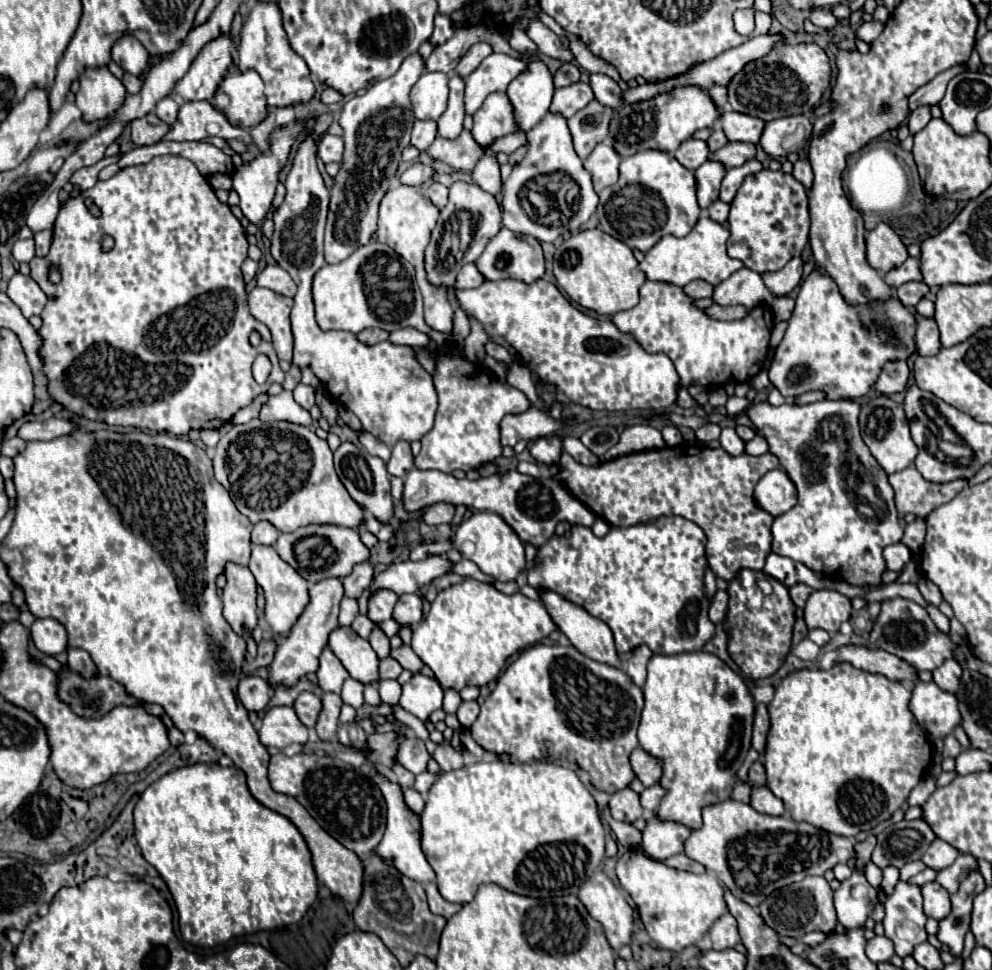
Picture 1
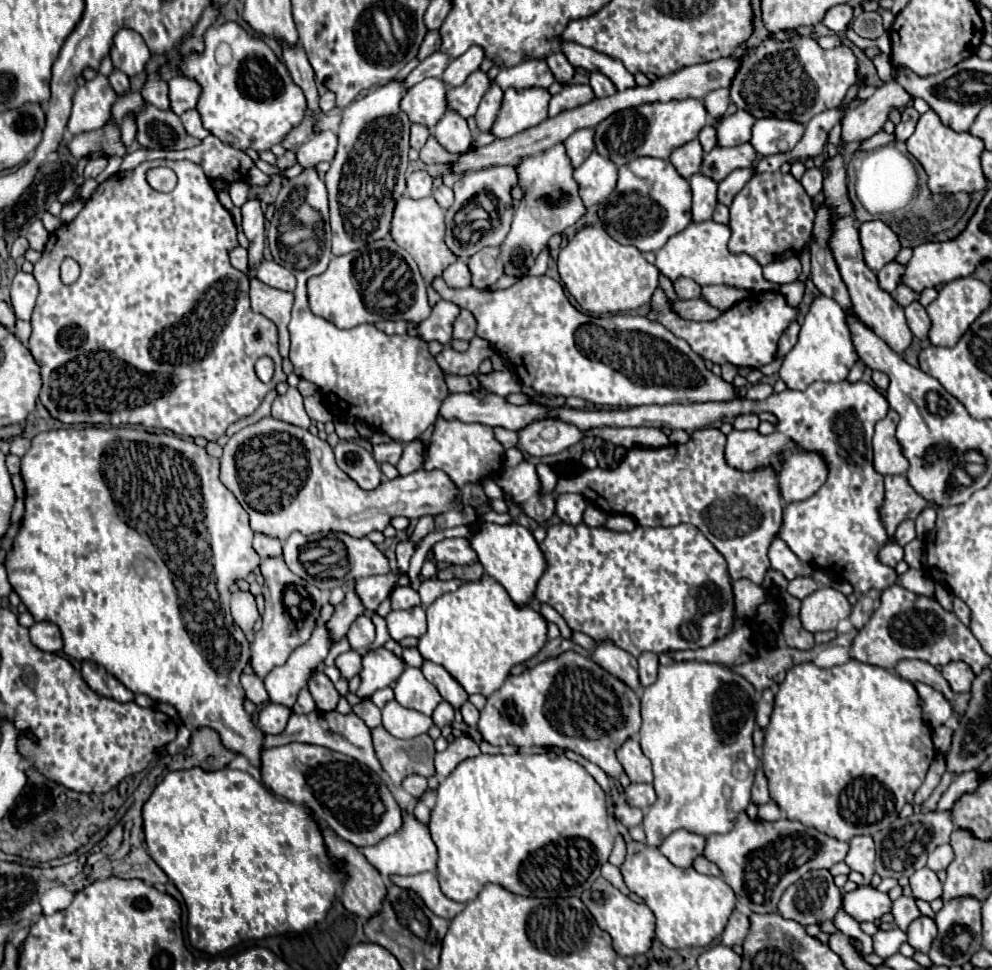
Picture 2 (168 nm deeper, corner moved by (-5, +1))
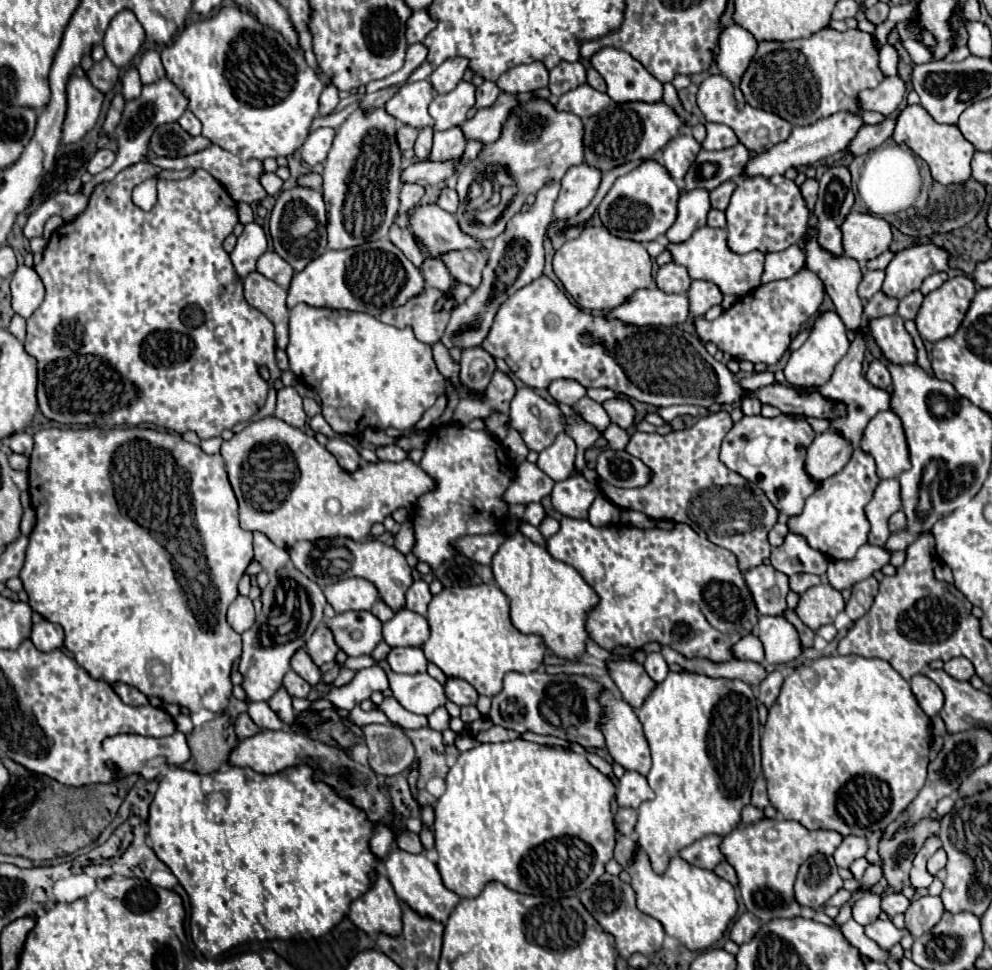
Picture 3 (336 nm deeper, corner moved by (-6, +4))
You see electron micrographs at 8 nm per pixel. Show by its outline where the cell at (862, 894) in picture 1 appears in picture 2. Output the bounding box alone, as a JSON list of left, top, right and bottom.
[844,887,892,923]

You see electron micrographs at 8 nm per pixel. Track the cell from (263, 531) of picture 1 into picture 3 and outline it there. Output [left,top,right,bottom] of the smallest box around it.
[253,532,289,572]

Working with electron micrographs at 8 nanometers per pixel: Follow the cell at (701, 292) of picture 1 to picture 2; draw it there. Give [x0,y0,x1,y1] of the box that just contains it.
[674,279,700,299]

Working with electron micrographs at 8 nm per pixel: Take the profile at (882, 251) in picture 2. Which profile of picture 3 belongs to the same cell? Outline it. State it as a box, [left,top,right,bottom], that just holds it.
[841,212,893,262]

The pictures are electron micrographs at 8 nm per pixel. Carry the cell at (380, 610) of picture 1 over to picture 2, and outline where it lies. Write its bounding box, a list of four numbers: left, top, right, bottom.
[390,585,422,609]

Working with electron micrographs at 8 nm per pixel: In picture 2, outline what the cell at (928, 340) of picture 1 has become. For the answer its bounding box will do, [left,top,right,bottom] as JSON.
[904,301,930,339]

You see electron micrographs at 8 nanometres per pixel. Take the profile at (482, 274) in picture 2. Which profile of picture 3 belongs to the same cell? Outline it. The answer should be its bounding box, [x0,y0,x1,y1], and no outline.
[441,248,487,288]

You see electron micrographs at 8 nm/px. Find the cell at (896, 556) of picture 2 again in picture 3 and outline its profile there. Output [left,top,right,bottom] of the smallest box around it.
[827,544,891,590]

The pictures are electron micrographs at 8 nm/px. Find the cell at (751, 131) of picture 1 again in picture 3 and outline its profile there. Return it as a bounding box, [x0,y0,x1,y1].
[703,124,737,150]

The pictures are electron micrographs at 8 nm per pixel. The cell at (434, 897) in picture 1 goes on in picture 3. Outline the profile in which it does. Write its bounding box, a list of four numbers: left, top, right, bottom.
[385,848,459,922]

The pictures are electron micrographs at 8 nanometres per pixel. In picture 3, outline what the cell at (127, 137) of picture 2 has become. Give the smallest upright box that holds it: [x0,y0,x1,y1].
[121,68,141,102]

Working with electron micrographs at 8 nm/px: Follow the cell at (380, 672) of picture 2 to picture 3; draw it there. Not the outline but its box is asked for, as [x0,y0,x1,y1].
[387,648,427,672]

